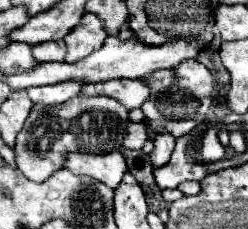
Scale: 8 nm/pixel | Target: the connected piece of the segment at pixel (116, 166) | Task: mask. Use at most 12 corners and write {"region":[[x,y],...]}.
{"region":[[122,152],[68,154],[64,168],[116,188],[128,172]]}

